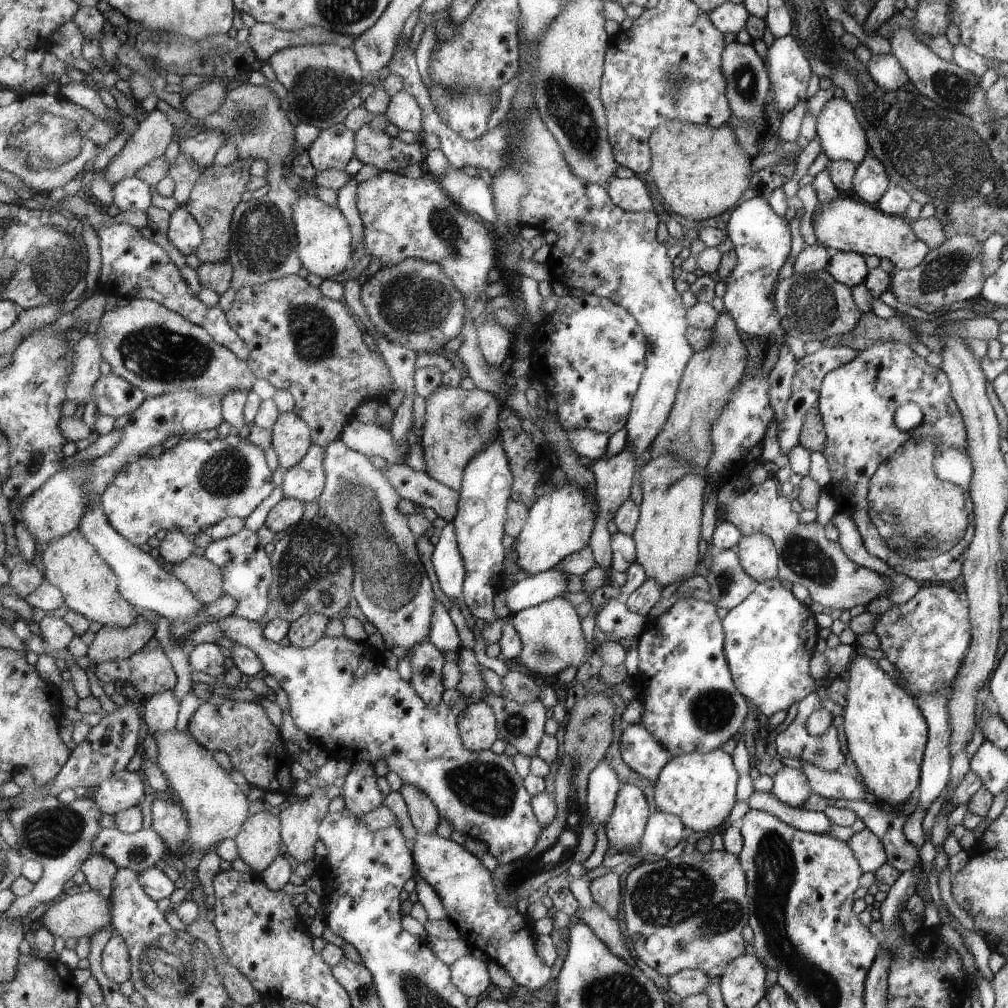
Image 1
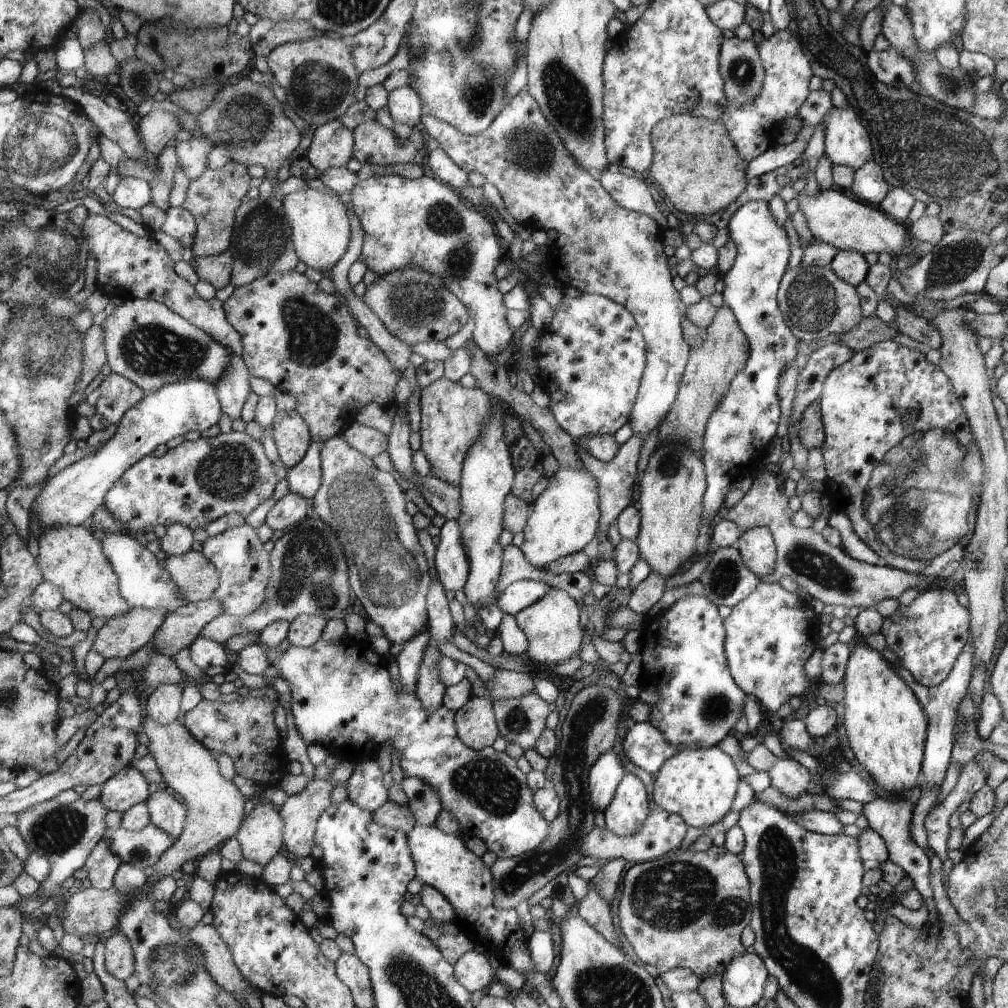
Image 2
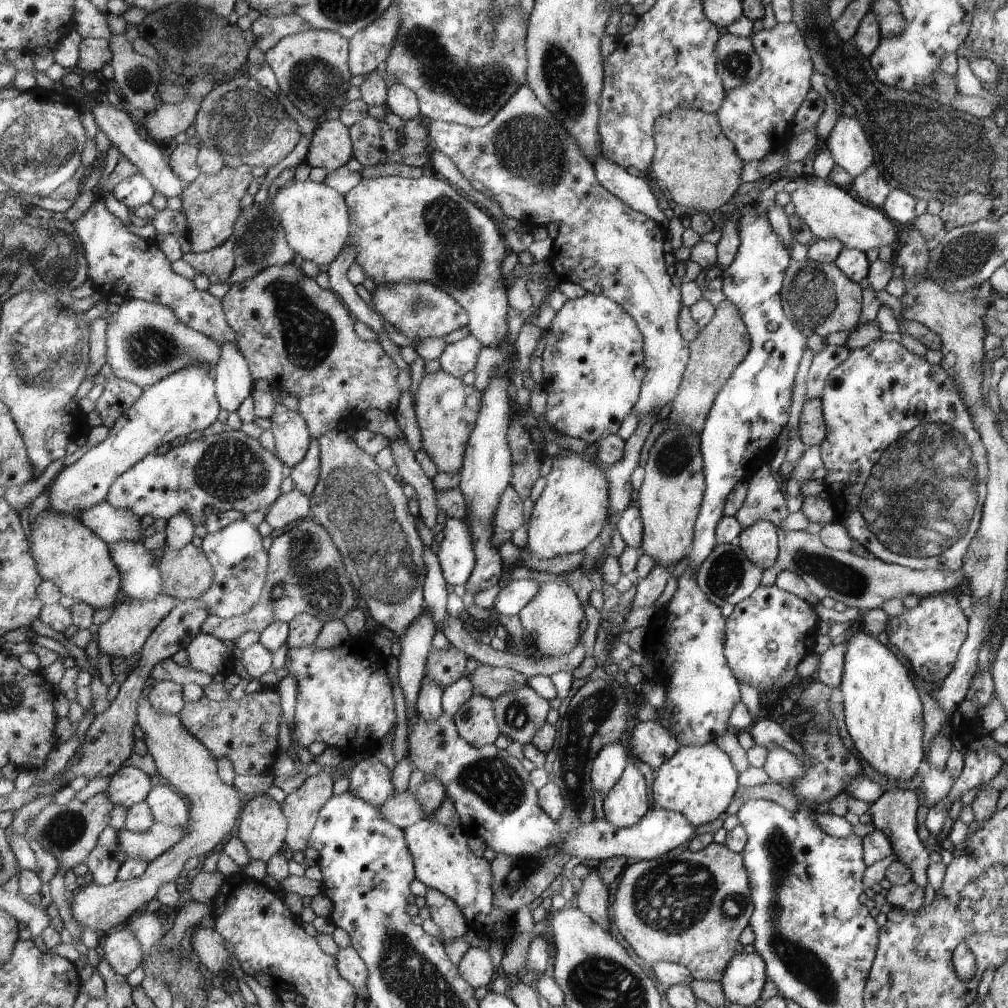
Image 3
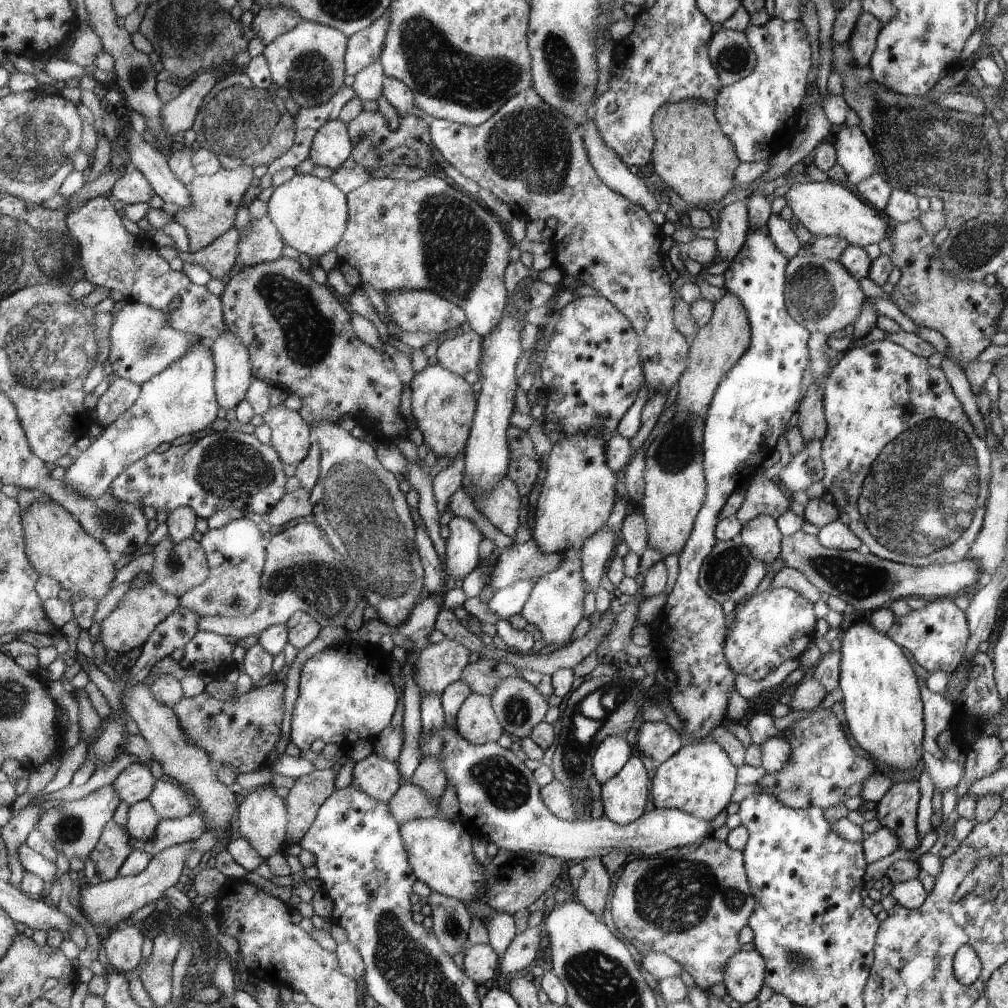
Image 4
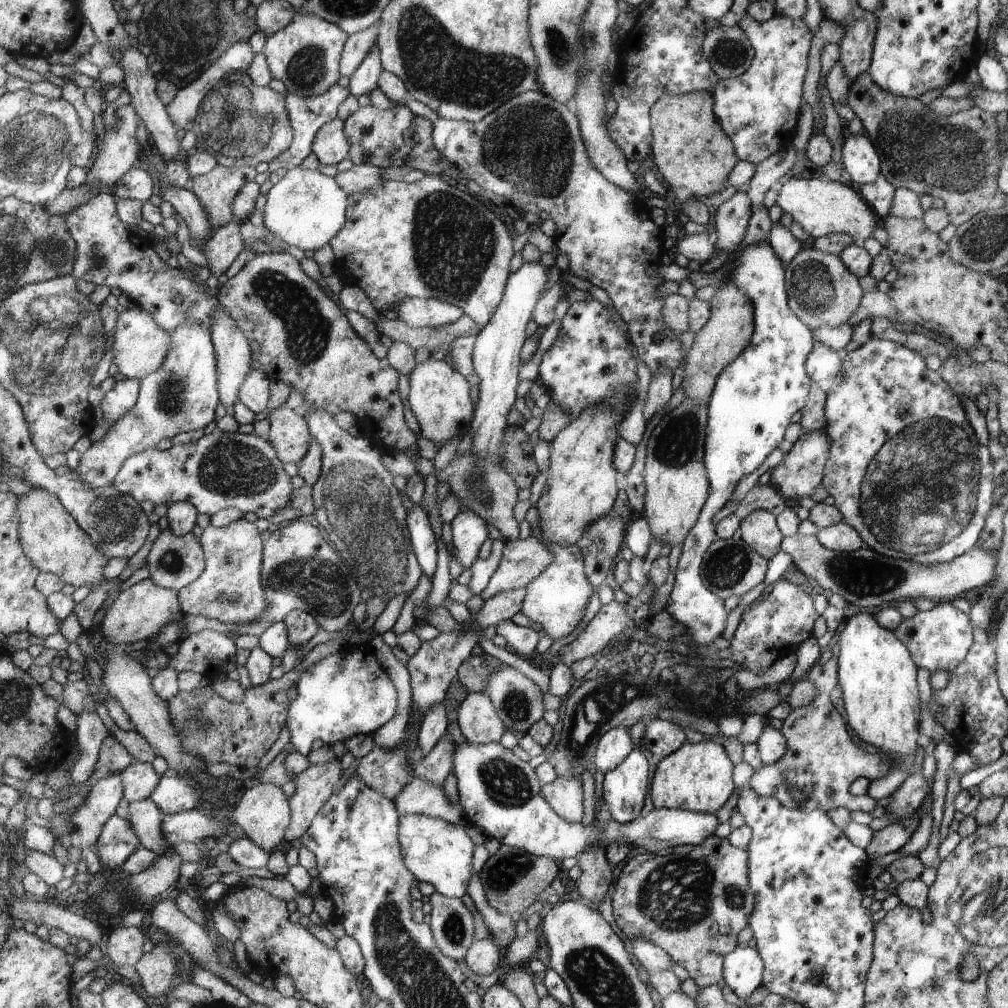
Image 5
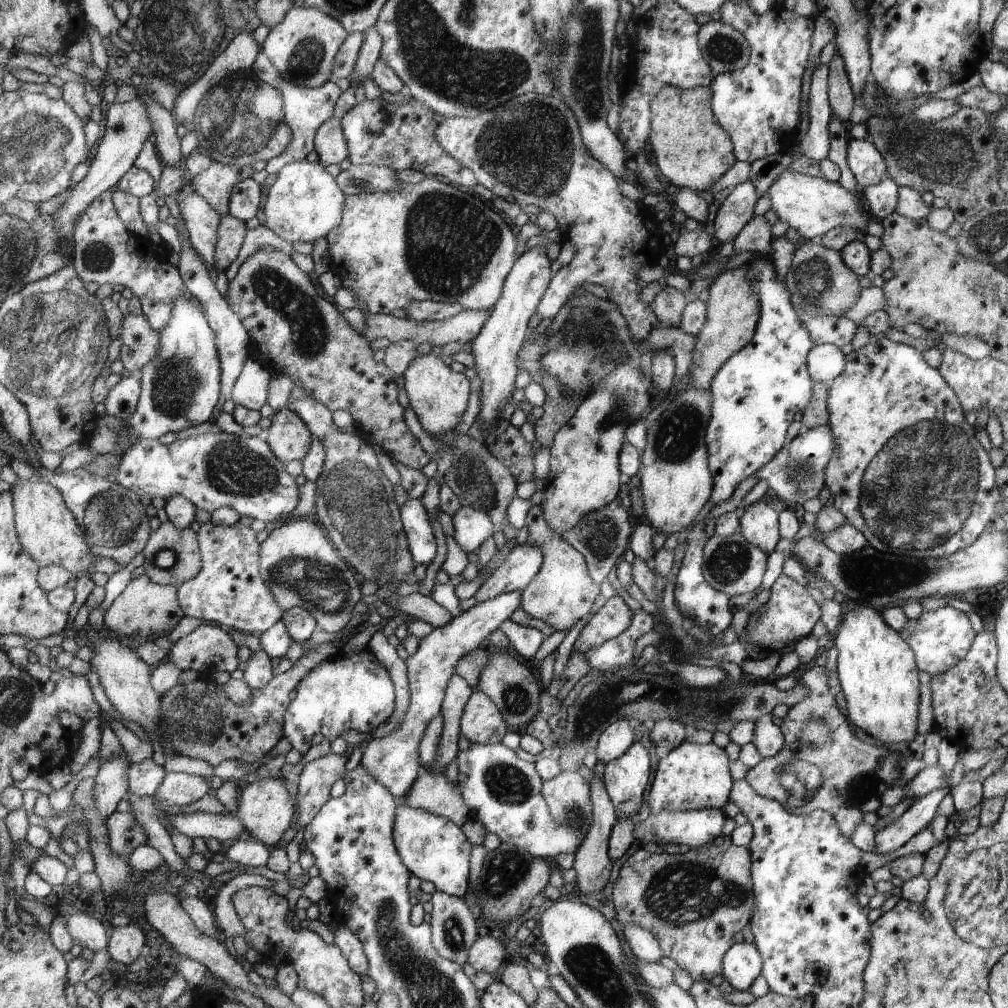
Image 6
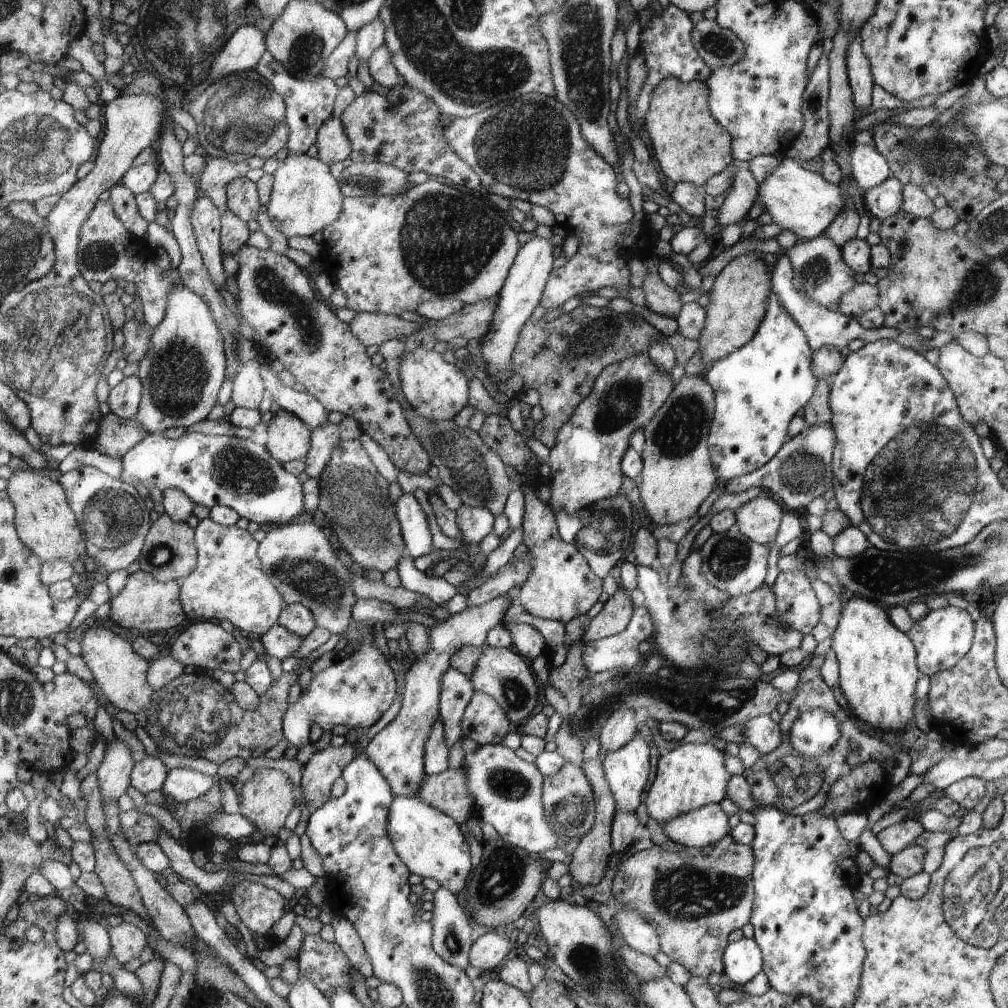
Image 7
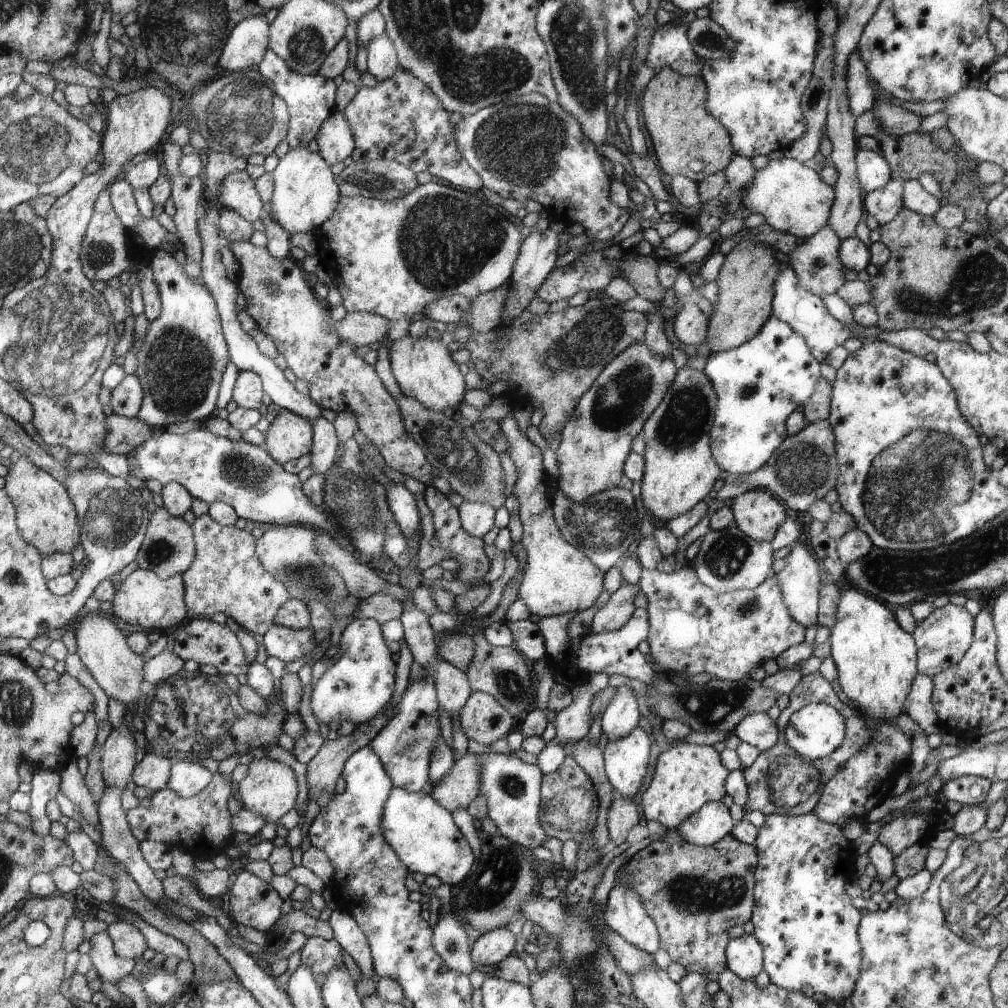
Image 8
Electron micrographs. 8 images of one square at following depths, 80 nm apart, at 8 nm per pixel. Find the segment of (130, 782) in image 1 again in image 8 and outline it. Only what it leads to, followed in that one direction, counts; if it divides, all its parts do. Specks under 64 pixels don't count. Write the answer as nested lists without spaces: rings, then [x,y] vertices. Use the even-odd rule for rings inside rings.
[[[146,753],[141,762],[137,762],[132,780],[137,786],[149,788],[154,793],[163,790],[171,780],[174,761],[154,753]]]

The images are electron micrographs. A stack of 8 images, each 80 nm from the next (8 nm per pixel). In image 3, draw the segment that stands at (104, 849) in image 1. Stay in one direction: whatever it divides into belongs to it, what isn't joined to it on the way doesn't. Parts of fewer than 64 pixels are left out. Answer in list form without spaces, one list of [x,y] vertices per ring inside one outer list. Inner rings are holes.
[[[154,822],[144,832],[137,833],[124,829],[118,831],[120,832],[119,846],[127,854],[127,858],[142,859],[149,863],[166,853],[186,836],[188,827],[188,824],[184,827],[171,827],[164,823]]]

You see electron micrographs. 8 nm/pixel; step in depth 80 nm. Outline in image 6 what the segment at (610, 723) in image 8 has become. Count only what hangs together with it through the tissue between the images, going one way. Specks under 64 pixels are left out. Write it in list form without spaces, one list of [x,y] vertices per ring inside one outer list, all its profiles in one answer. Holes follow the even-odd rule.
[[[620,719],[601,732],[594,752],[597,760],[606,766],[610,761],[620,758],[634,744],[634,730],[630,728],[627,719]]]

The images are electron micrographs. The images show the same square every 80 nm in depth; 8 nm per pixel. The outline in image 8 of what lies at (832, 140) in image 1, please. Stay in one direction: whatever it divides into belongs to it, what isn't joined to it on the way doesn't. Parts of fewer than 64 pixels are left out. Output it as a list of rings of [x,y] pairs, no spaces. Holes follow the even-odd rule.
[[[858,149],[856,167],[858,168],[860,187],[867,192],[884,188],[892,179],[890,166],[884,156],[872,152],[872,150]]]

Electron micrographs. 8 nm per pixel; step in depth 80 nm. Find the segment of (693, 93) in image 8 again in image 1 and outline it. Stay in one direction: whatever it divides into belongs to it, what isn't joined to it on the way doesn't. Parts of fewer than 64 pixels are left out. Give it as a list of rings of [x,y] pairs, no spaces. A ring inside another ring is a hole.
[[[667,120],[652,132],[650,147],[653,160],[651,168],[647,170],[649,180],[654,182],[653,185],[658,189],[658,194],[664,198],[666,208],[670,208],[671,211],[686,219],[702,221],[730,210],[732,206],[736,206],[736,202],[750,186],[753,158],[747,154],[747,150],[744,150],[730,124],[716,129],[708,125]]]

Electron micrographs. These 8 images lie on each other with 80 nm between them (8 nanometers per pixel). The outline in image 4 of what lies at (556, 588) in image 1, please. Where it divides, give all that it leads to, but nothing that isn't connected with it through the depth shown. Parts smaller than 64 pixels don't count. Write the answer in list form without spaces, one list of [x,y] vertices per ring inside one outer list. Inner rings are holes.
[[[516,581],[514,584],[498,589],[498,592],[490,600],[489,609],[496,613],[499,620],[517,615],[531,596],[534,581]]]

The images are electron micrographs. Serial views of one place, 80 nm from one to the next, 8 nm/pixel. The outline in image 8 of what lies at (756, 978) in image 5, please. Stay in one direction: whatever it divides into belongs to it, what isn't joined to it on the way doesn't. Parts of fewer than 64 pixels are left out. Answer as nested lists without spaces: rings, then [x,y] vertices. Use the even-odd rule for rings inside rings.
[[[744,934],[727,946],[728,970],[743,980],[756,979],[763,971],[763,944],[754,934]]]

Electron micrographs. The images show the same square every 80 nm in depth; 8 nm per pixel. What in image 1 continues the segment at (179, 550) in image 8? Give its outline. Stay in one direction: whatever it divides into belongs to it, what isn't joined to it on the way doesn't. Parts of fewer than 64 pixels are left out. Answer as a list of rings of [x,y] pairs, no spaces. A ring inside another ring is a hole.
[[[193,554],[184,562],[175,564],[171,573],[176,575],[176,578],[179,578],[204,605],[225,594],[223,571],[206,557]]]

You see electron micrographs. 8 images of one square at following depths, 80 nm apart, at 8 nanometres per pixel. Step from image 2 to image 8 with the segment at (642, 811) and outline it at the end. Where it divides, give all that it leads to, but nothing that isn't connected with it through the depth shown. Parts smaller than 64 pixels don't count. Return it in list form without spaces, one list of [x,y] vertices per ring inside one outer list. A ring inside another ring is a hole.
[[[639,726],[620,740],[608,740],[603,753],[608,781],[613,790],[628,800],[634,800],[642,788],[648,772],[650,748],[652,738]]]

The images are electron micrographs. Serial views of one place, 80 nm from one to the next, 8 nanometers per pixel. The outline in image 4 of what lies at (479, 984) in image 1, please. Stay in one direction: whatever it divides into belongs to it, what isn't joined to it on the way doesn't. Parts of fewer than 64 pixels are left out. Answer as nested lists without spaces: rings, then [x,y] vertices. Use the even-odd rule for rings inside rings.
[[[489,944],[472,945],[464,955],[462,966],[477,985],[486,984],[486,980],[494,980],[498,955]]]

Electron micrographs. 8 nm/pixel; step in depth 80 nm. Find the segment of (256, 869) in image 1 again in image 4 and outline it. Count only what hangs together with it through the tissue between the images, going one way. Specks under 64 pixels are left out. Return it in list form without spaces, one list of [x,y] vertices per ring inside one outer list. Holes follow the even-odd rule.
[[[271,785],[262,787],[250,792],[250,794],[242,800],[235,817],[234,827],[238,830],[238,836],[245,838],[249,845],[264,860],[276,854],[280,850],[280,846],[284,844],[287,836],[287,826],[290,821],[290,815],[287,811],[287,803],[283,798],[276,795]]]

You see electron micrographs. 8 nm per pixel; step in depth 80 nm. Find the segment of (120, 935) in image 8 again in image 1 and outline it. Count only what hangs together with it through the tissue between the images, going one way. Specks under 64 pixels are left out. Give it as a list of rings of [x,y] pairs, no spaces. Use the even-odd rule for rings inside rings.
[[[119,934],[107,942],[103,950],[102,965],[108,978],[115,983],[122,984],[131,977],[129,952],[124,939]]]

